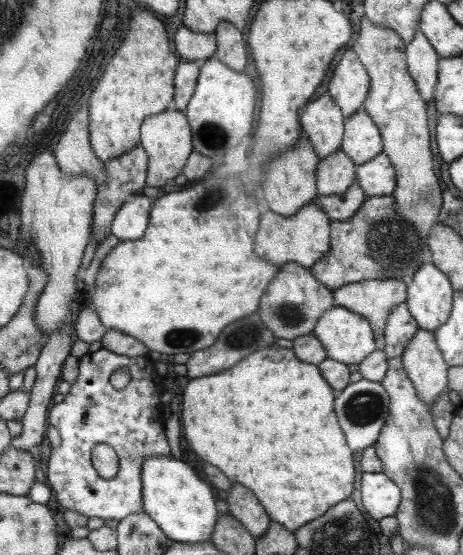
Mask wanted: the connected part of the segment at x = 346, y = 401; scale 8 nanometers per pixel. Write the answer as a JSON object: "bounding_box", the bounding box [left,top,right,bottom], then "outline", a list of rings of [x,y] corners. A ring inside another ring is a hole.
{"bounding_box":[337,379,391,452],"outline":[[[361,379],[349,383],[344,390],[337,392],[337,418],[342,420],[342,430],[346,430],[346,438],[350,438],[350,446],[354,450],[361,452],[369,446],[374,446],[389,415],[390,403],[391,398],[381,382]]]}

